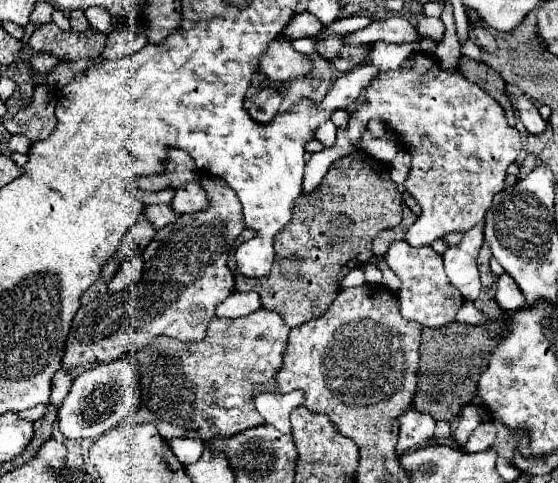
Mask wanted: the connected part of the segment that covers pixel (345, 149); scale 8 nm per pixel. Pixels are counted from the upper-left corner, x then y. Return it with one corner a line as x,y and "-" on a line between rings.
417,52
409,60
405,60
403,68
379,74
365,90
365,100
367,102
361,102
359,110
351,114
349,128
337,132
335,146
325,148
311,156
311,160
305,166
301,192
303,194
313,192
315,186
321,184
329,166
335,160
351,154
359,146
359,138
367,122
371,118
381,118
389,128
393,128
395,136
399,136
405,150
411,154
411,172
405,182
405,188
419,202
423,210
419,220
407,230
405,242
409,246
431,246
443,234
467,232
473,226
477,226
485,218
485,212
489,210
493,196
503,190
505,170
509,164
515,162
521,150
521,136
515,128
507,124
503,108
489,94
483,94
479,86
471,86
471,82
467,82
467,78
463,78
457,70
453,72
441,70
439,62
433,56
425,56
423,52

